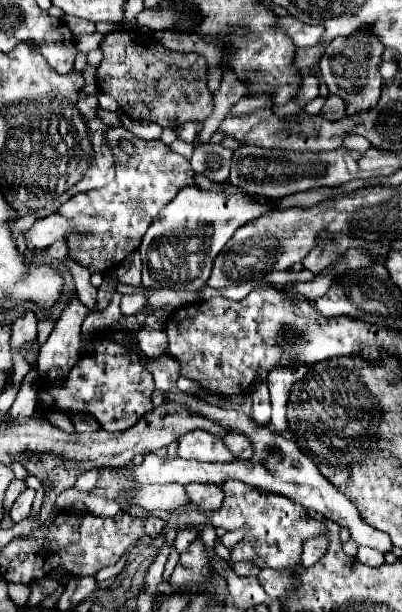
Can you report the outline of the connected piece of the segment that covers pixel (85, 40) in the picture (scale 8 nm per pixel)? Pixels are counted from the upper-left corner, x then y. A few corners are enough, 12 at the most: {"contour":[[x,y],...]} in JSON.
{"contour":[[105,34],[81,35],[74,44],[86,53],[99,47]]}

